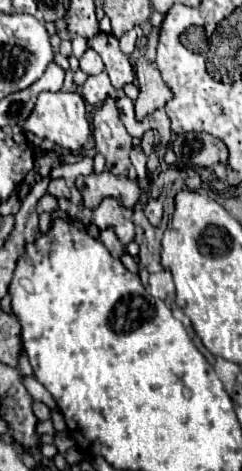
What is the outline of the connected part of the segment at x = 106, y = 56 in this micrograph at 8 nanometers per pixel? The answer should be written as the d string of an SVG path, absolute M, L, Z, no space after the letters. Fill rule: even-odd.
M99 32L97 36L89 38L87 44L89 44L89 48L93 48L101 56L105 70L111 78L111 84L115 88L123 88L125 84L135 80L135 72L133 72L133 66L129 62L129 56L121 52L119 40L113 34Z

